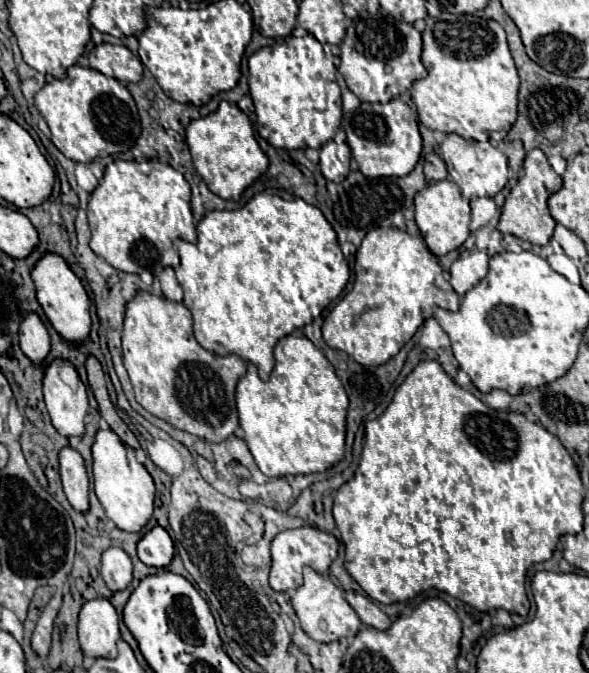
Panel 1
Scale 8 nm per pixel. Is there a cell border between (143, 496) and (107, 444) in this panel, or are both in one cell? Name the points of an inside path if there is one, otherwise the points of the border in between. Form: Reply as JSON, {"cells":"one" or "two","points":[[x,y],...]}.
{"cells":"one","points":[[136,486]]}

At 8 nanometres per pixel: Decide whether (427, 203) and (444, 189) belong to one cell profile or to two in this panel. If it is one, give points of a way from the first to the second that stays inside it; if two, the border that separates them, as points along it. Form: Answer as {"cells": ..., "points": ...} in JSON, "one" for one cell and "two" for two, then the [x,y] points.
{"cells":"one","points":[[435,189]]}

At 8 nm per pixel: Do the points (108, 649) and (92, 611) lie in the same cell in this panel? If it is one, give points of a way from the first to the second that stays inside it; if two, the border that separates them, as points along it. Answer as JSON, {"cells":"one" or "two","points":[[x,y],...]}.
{"cells":"one","points":[[102,630]]}

